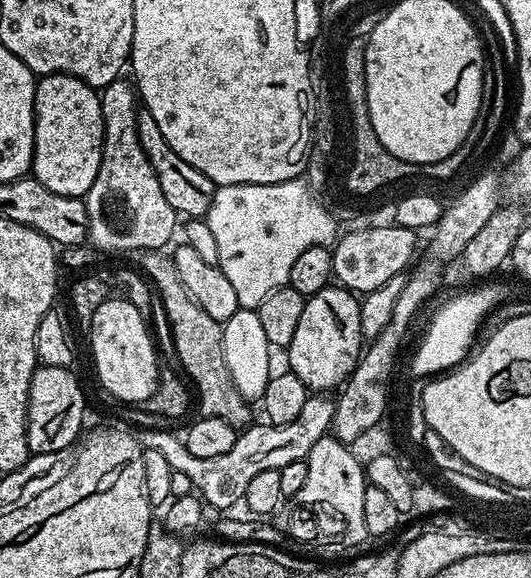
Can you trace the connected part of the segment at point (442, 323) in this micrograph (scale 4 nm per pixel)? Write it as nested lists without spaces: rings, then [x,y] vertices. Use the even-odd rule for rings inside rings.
[[[500,279],[478,284],[478,287],[456,295],[437,311],[433,311],[432,320],[425,333],[421,335],[420,344],[412,358],[414,375],[432,378],[454,369],[466,360],[489,313],[499,305],[511,301],[515,295],[510,283],[498,280]]]

